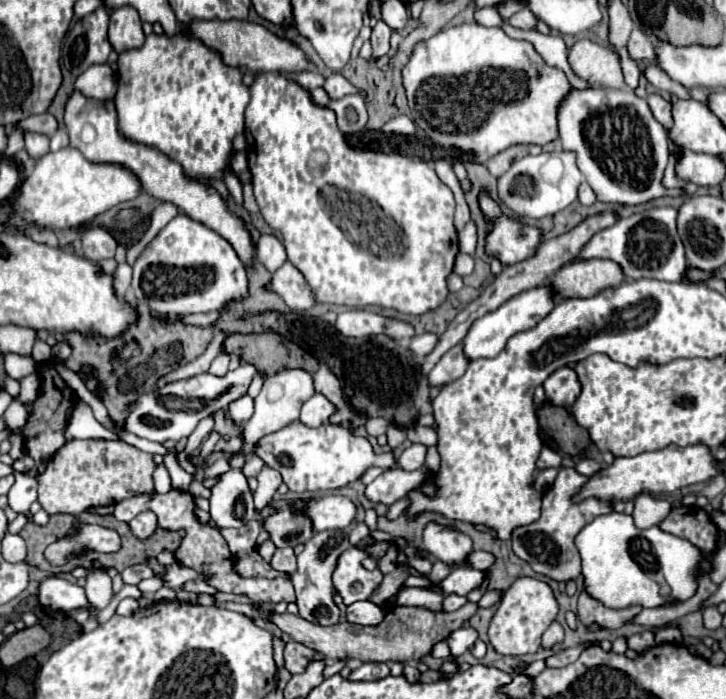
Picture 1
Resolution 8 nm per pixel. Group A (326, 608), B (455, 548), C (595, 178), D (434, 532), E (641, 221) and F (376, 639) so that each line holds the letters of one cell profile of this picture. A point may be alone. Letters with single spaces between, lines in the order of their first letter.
A
B D
C
E
F

